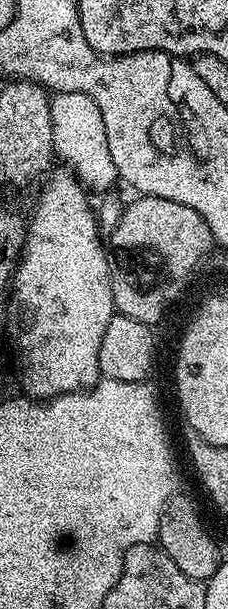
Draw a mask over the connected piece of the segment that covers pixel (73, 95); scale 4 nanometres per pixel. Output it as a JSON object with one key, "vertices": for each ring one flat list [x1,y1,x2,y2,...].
{"vertices":[[65,92,64,94,52,93,50,95,51,103,49,104,49,116,53,120,53,144,55,145,54,153,57,155,64,167,70,173,79,179,79,185,88,191,107,192,112,189,111,186,117,182,113,156,109,156,109,140,105,136,105,120,101,120,101,112,97,109,97,104,89,100,81,92]]}

